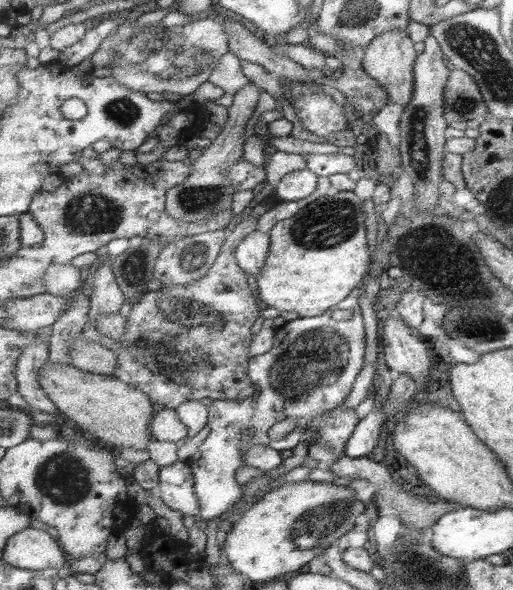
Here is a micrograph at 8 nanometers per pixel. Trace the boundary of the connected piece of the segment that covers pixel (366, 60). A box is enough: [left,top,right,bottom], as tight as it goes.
[360,29,418,108]

